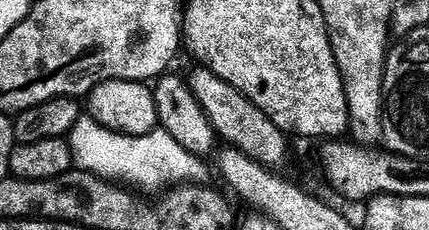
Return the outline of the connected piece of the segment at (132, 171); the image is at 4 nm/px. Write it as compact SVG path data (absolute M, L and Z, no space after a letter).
M84 116L72 129L70 145L72 147L72 161L77 171L95 174L96 177L103 178L113 184L123 184L128 188L137 186L140 190L165 189L164 191L167 191L169 188L179 187L181 184L195 179L192 178L196 174L196 166L192 163L195 162L193 155L188 154L186 148L182 148L182 144L178 144L178 140L174 140L174 136L170 136L165 130L159 128L135 138L129 134L115 134L105 126L99 126L90 116Z

